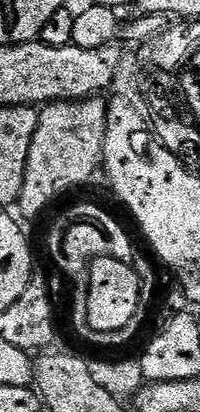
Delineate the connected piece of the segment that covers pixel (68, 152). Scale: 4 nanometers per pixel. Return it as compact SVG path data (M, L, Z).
M105 100L52 101L41 106L36 135L28 151L24 187L16 202L26 217L38 217L61 193L82 185L102 165L102 148L106 138Z

